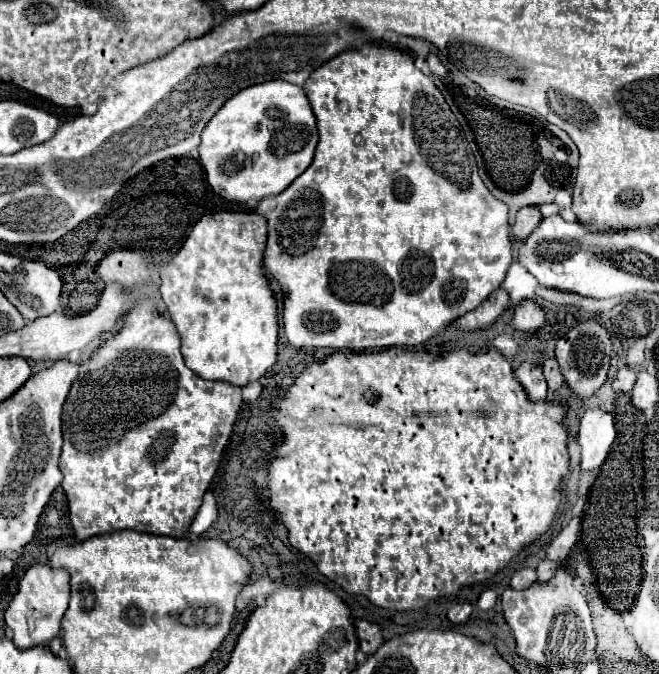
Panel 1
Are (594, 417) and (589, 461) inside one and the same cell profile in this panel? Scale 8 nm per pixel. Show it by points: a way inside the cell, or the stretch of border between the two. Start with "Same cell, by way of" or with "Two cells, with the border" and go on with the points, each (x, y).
Same cell, by way of (595, 439)

